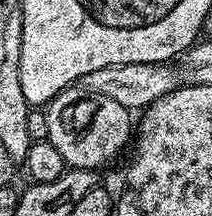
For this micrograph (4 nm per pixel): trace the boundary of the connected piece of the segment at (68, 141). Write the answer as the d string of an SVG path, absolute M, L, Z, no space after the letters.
M73 85L65 89L60 95L55 95L51 103L46 107L46 125L48 126L49 143L62 153L65 164L69 168L77 167L87 171L99 172L100 167L107 163L112 163L124 151L124 146L129 146L130 140L134 135L134 115L127 111L118 101L113 101L111 97L102 97L102 93L87 91L83 85Z

